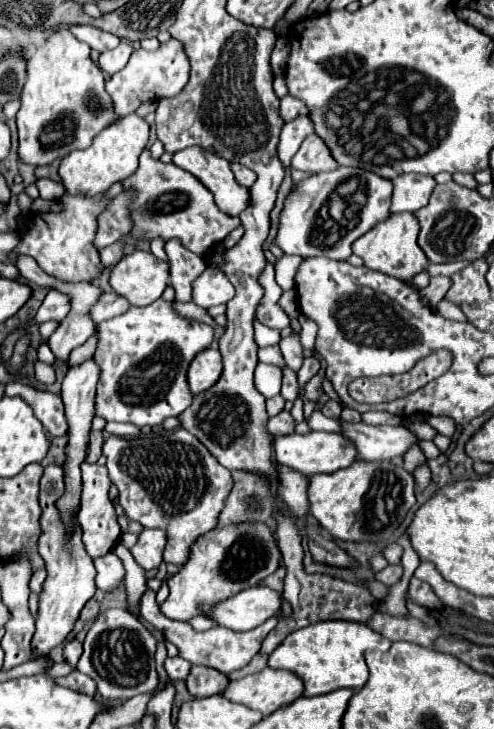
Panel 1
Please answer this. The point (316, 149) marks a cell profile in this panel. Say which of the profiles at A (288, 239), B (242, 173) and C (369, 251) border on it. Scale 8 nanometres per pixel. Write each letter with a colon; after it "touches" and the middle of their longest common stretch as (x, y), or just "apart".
A: touches (327, 170)
B: apart
C: apart

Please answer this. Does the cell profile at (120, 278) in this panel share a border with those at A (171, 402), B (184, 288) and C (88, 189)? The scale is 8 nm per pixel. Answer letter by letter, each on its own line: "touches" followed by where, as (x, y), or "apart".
A: touches (146, 305)
B: touches (168, 272)
C: apart

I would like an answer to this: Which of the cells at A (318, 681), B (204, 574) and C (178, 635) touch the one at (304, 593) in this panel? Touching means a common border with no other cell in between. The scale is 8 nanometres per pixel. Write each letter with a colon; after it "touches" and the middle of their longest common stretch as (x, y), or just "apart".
A: touches (311, 624)
B: touches (279, 549)
C: touches (267, 635)

